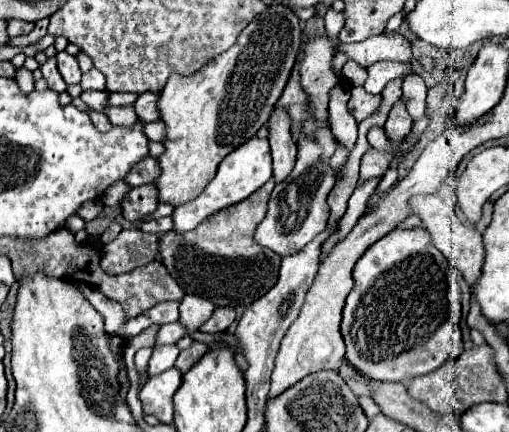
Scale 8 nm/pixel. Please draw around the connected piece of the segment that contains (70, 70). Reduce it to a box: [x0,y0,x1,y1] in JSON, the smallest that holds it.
[57,51,81,85]

